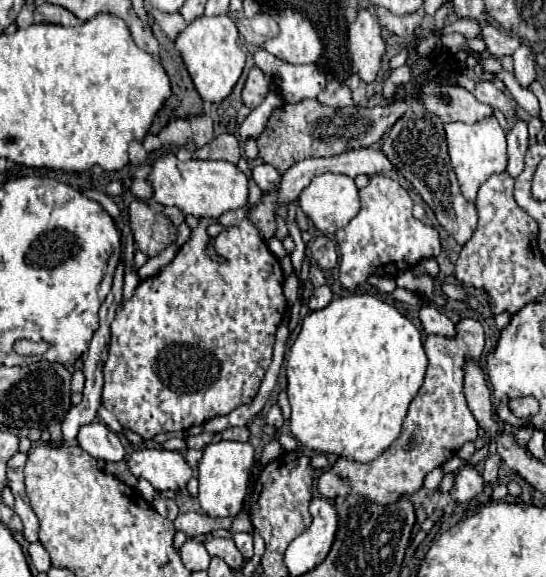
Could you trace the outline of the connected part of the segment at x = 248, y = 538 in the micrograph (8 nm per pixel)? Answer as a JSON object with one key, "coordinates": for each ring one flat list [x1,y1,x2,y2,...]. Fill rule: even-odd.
{"coordinates":[[236,533,232,537,236,541,236,547,240,549,244,561,250,561,254,557,254,549,252,549,252,535,250,533]]}

